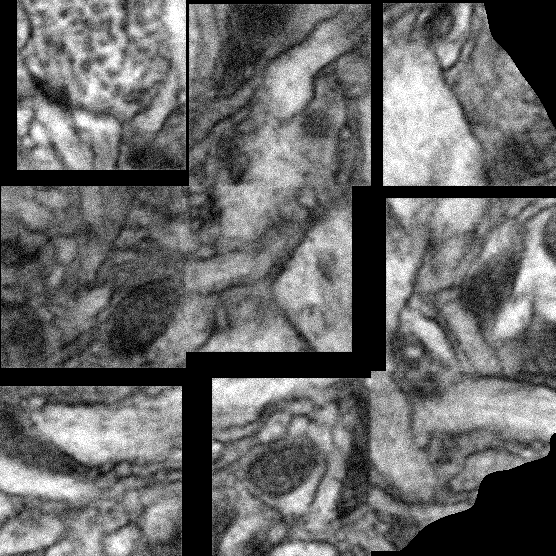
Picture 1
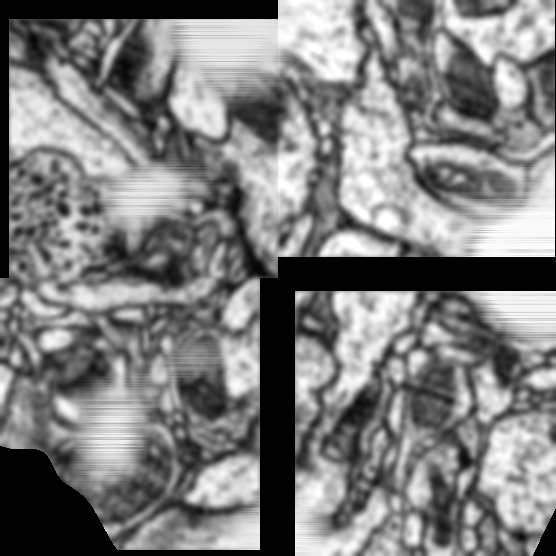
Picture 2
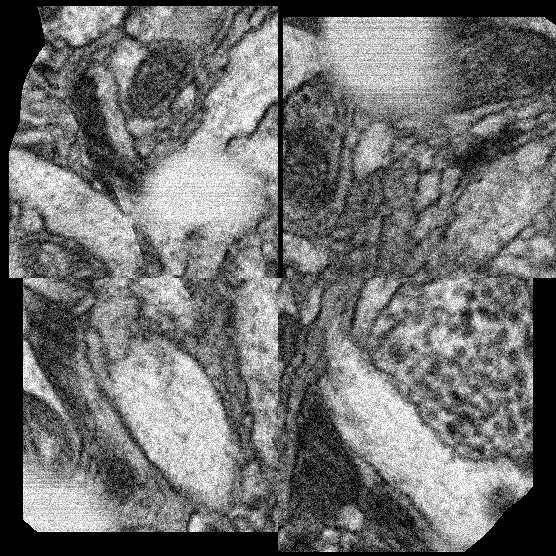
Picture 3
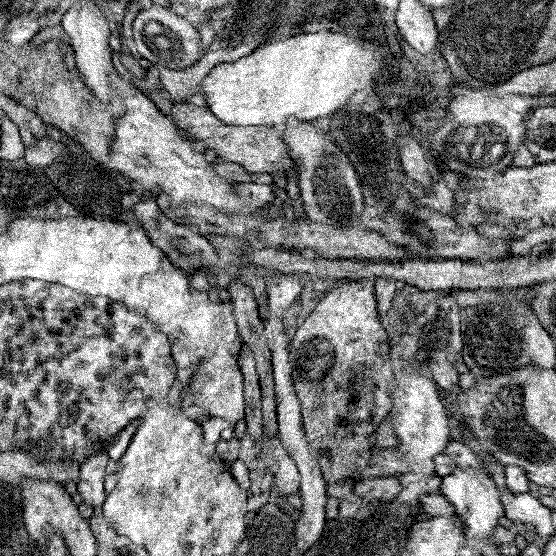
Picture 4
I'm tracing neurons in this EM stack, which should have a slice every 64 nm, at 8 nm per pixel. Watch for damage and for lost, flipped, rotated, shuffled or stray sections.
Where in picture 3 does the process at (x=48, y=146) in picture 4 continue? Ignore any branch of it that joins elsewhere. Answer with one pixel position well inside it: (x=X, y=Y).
(x=351, y=518)

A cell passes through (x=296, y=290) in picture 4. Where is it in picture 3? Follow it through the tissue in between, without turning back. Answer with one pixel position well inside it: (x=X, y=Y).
(x=292, y=248)

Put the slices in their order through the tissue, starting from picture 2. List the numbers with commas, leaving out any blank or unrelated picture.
2, 1, 3, 4

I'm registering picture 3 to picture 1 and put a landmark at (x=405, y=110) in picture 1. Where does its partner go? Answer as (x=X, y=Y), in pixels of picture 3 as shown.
(x=212, y=460)

